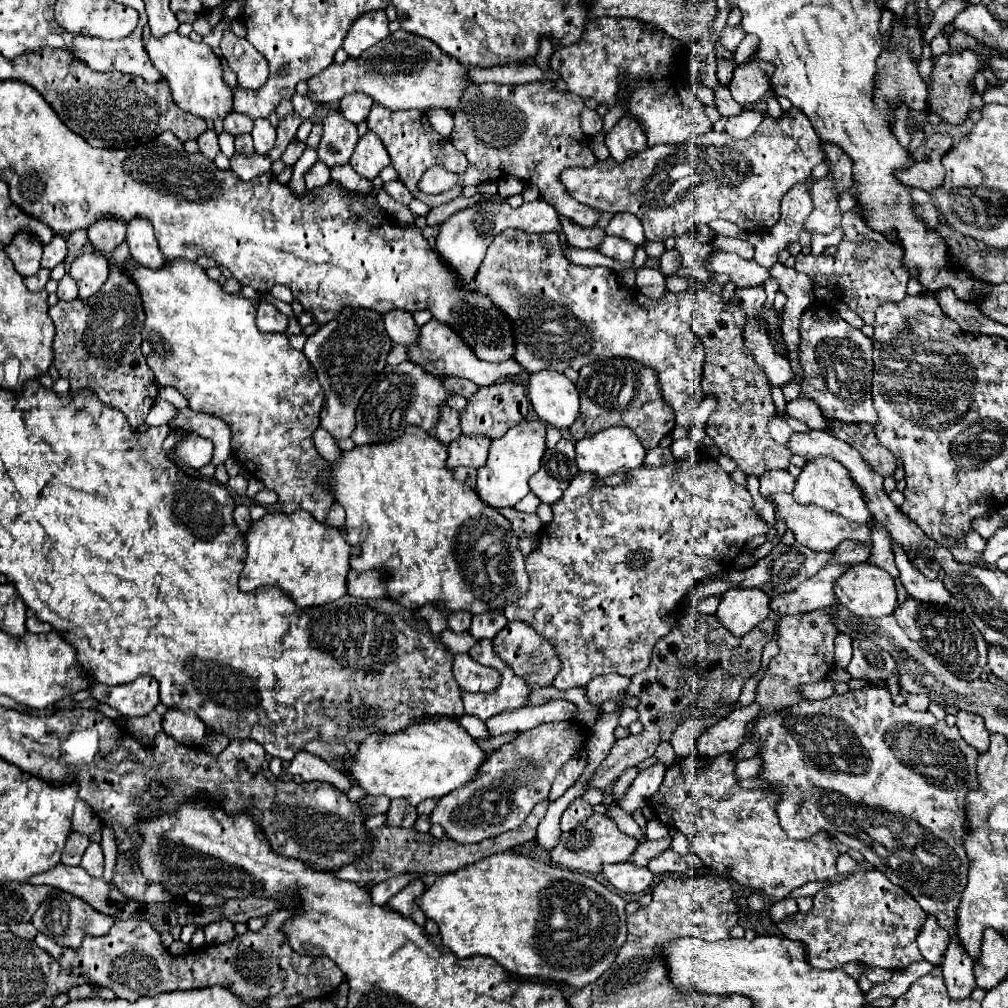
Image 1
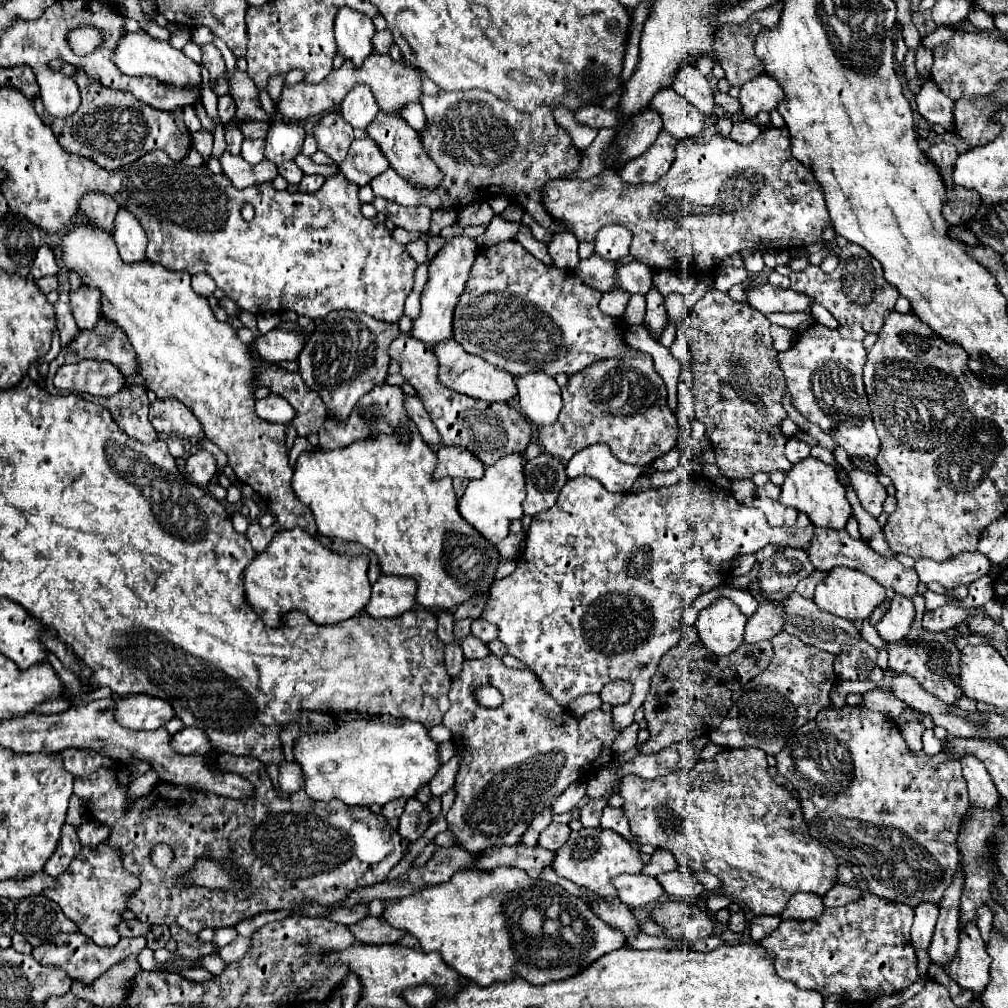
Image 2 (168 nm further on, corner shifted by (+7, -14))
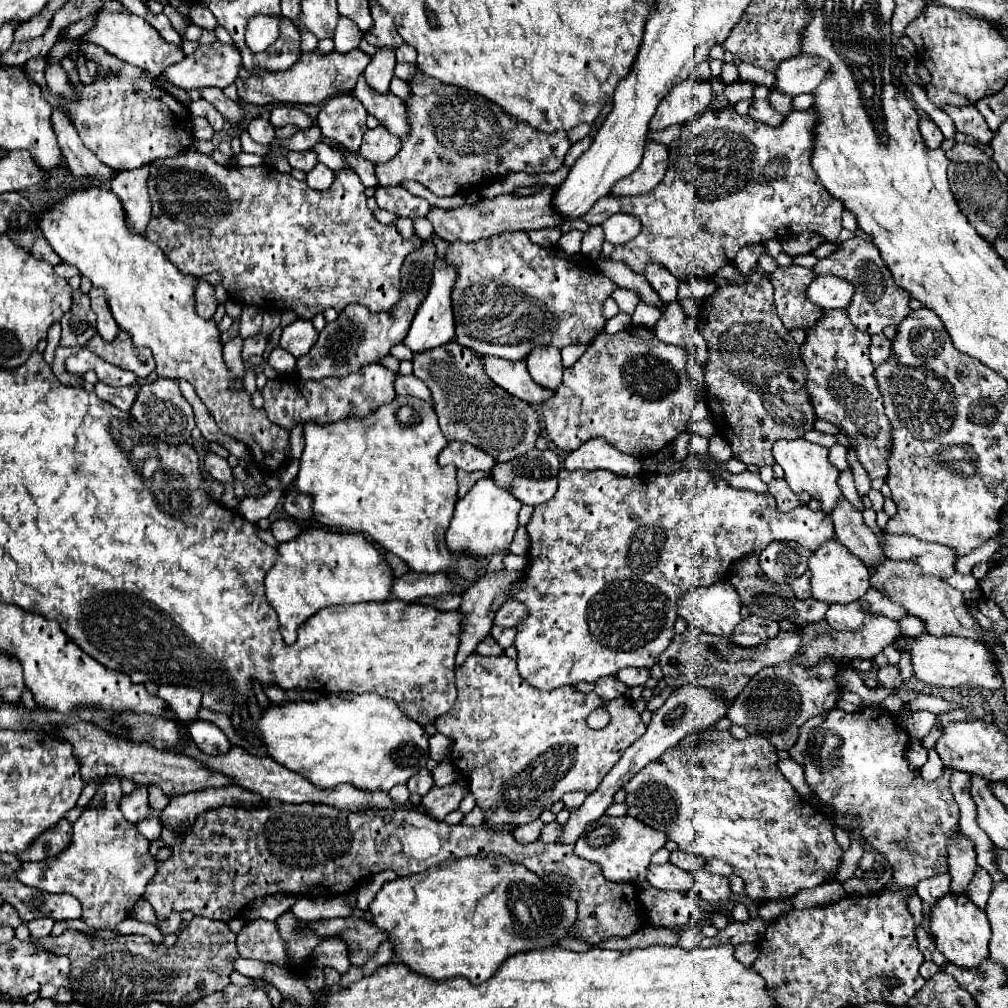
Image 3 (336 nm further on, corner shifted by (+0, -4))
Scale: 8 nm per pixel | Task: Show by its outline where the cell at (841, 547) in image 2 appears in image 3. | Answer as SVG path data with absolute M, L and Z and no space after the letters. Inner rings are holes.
M886 557L882 563L878 563L870 569L870 583L874 589L878 589L886 597L890 597L896 605L904 607L910 615L924 619L930 635L936 635L936 637L958 635L958 637L982 639L982 627L978 625L978 621L974 617L970 617L966 613L962 591L954 589L946 581L940 581L940 577L924 575L918 563L894 561L894 559Z

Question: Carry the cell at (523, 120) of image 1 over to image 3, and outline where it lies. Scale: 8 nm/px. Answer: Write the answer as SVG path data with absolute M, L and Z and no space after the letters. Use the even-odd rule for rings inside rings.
M422 73L410 79L410 89L412 89L412 99L408 101L408 113L410 113L412 131L410 131L410 137L402 141L402 149L396 153L392 161L376 165L376 179L380 187L402 185L404 181L416 181L416 183L422 183L438 197L458 195L462 193L462 189L472 191L472 187L484 185L488 183L488 179L506 175L508 171L526 171L531 175L556 171L562 167L564 155L572 145L568 139L568 131L564 129L554 133L542 133L510 117L494 101L474 91L446 85Z

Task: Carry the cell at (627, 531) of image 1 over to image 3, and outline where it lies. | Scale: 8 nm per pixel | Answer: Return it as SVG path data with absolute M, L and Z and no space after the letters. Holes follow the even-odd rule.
M562 469L558 477L558 491L552 501L534 507L532 519L526 525L528 535L530 535L530 551L528 551L528 569L518 579L516 583L510 585L508 589L508 599L524 603L528 609L528 617L520 619L516 625L516 641L514 647L518 649L518 671L520 675L534 687L538 689L556 689L562 685L576 685L580 681L590 681L596 683L602 677L616 675L624 667L646 667L650 669L660 653L666 651L666 647L674 639L674 623L676 623L676 609L678 601L684 597L694 587L700 585L712 585L730 573L732 565L754 551L762 551L770 541L796 541L804 545L810 551L816 551L820 545L824 545L828 539L834 537L834 525L830 515L824 511L812 511L810 507L796 507L790 513L780 513L776 509L774 497L770 493L756 493L748 489L734 489L730 487L724 479L704 471L704 469L690 469L690 471L678 471L670 475L660 475L660 473L640 473L636 477L616 477L612 471L568 471Z

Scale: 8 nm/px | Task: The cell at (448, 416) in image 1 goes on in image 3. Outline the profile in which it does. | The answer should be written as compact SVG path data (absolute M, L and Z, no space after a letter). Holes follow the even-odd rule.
M398 375L396 377L396 393L398 395L406 395L406 397L418 397L418 399L424 399L430 405L434 405L430 389L418 377L414 377L414 375L406 375L406 377Z

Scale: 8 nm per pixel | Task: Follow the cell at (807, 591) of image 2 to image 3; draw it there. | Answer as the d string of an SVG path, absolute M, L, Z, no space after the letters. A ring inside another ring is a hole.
M808 571L804 575L800 575L800 577L796 577L796 581L792 581L790 585L792 585L792 591L796 593L798 599L810 597L810 573Z

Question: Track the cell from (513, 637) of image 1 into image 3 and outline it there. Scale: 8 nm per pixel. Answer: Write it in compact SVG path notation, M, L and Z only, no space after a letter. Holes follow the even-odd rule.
M492 627L492 637L498 641L498 645L502 647L502 649L508 649L512 643L514 643L514 635L516 635L516 631L514 629L502 629L502 627Z

